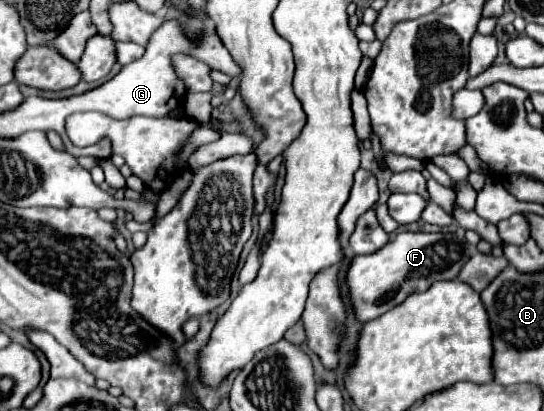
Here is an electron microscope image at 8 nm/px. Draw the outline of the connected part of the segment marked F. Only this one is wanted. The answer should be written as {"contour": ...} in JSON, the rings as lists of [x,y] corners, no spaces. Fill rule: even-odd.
{"contour":[[[399,233],[377,253],[353,257],[347,271],[347,283],[357,319],[371,321],[387,313],[401,305],[411,293],[427,291],[435,279],[457,279],[469,257],[471,245],[465,239],[457,239],[455,233]]]}

